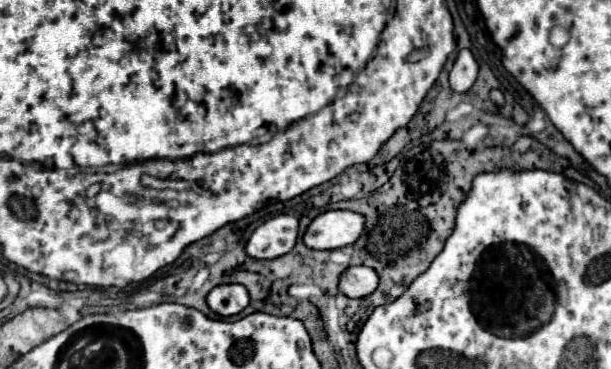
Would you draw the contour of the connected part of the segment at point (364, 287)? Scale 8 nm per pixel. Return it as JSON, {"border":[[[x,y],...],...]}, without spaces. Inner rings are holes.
{"border":[[[349,267],[339,277],[339,293],[343,293],[345,297],[351,297],[351,299],[367,297],[369,293],[375,291],[377,283],[379,283],[379,277],[373,269]]]}

